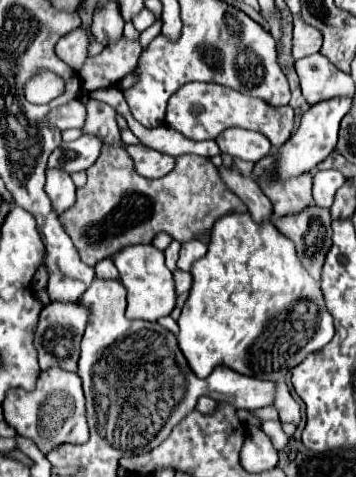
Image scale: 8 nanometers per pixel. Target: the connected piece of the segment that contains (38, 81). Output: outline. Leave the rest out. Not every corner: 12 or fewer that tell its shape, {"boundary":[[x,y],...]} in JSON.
{"boundary":[[39,73],[25,85],[31,103],[49,103],[63,93],[63,79]]}

